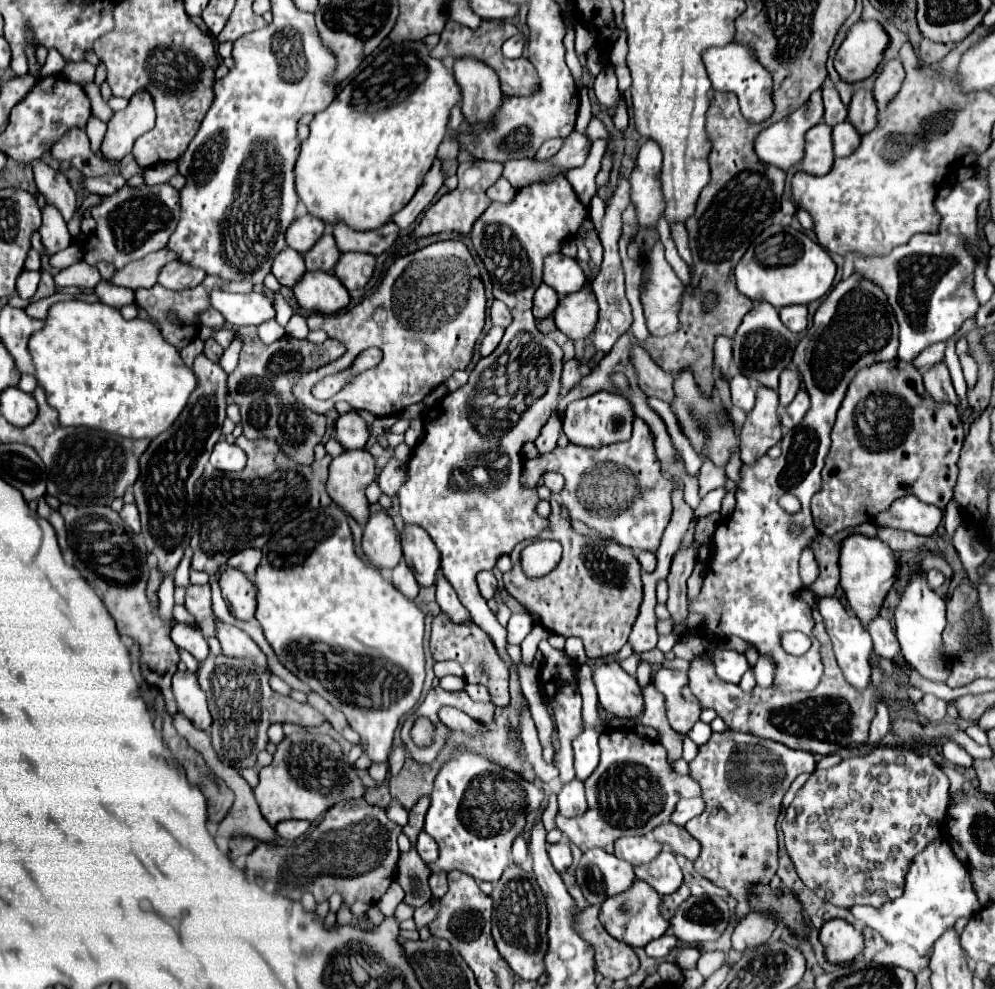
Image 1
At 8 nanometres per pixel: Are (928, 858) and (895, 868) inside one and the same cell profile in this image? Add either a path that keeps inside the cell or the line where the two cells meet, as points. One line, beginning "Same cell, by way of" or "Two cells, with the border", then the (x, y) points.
Two cells, with the border (904, 886), (907, 867), (910, 867), (911, 859), (914, 859), (916, 854), (920, 854), (932, 839)

